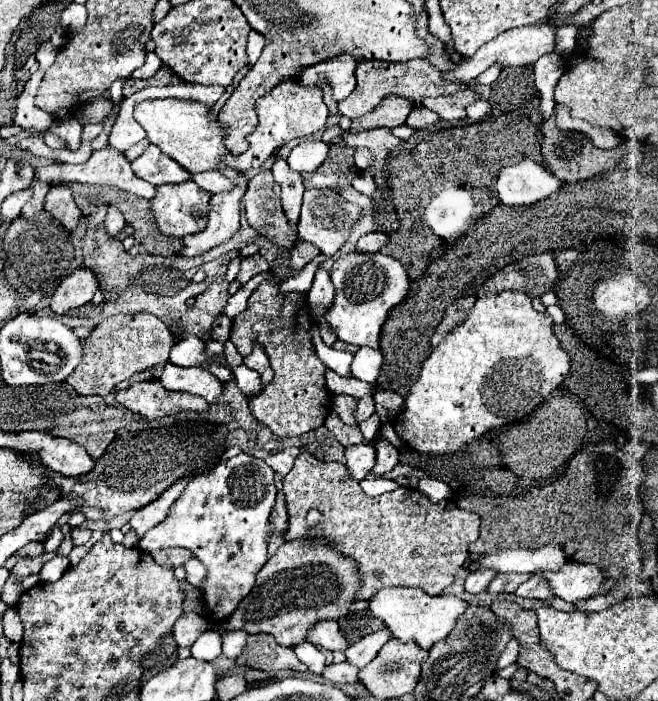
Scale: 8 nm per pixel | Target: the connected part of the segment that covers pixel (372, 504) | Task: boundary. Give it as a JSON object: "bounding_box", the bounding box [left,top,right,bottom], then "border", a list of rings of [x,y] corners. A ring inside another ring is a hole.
{"bounding_box":[282,453,480,599],"border":[[[302,453],[296,459],[292,471],[284,477],[282,485],[288,509],[286,541],[322,539],[322,543],[328,545],[332,551],[354,559],[362,581],[360,591],[356,591],[356,599],[370,599],[376,591],[384,587],[418,587],[428,595],[440,595],[454,581],[456,571],[468,561],[468,545],[474,543],[480,535],[480,517],[456,507],[456,503],[450,499],[432,503],[424,493],[410,487],[398,487],[380,497],[370,497],[360,489],[358,481],[352,481],[346,465],[334,461],[318,461],[308,453]],[[310,509],[322,513],[322,521],[312,529],[306,525],[306,513]]]}

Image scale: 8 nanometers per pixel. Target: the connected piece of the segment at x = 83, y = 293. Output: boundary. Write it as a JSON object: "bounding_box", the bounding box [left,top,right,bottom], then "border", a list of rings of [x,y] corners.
{"bounding_box":[50,267,100,315],"border":[[[84,267],[76,269],[68,277],[64,277],[64,281],[54,291],[50,309],[58,315],[64,315],[70,309],[86,305],[98,289],[100,289],[100,283],[90,269],[84,269]]]}

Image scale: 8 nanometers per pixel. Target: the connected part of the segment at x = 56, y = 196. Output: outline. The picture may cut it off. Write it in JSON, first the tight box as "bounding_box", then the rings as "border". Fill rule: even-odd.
{"bounding_box":[44,183,82,231],"border":[[[64,183],[50,185],[50,191],[48,191],[46,199],[44,199],[44,209],[48,213],[52,213],[52,217],[58,219],[64,225],[64,229],[68,229],[68,231],[76,229],[78,219],[82,215],[80,209],[74,203],[70,187],[64,185]]]}

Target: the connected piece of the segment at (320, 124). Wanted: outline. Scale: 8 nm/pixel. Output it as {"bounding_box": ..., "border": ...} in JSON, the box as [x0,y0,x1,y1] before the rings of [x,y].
{"bounding_box":[236,81,328,171],"border":[[[282,81],[268,93],[266,97],[258,99],[256,103],[258,111],[258,127],[256,131],[248,137],[248,151],[244,155],[238,155],[236,167],[240,171],[248,169],[260,169],[264,161],[274,153],[274,149],[286,145],[292,139],[304,139],[320,129],[324,129],[326,119],[328,119],[328,107],[322,101],[322,89],[320,87],[302,87],[296,81]]]}

